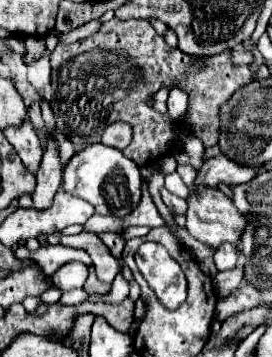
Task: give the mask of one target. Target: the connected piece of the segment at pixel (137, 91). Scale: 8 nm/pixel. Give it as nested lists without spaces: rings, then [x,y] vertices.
[[[119,20],[105,22],[95,36],[79,40],[75,44],[59,44],[51,52],[53,68],[53,96],[51,108],[55,112],[57,130],[63,132],[77,148],[99,142],[107,124],[117,120],[133,126],[133,142],[123,150],[127,158],[145,168],[163,156],[175,152],[175,128],[169,116],[161,116],[147,106],[147,96],[155,94],[161,86],[173,86],[175,82],[189,96],[189,122],[193,134],[203,140],[205,146],[219,142],[219,106],[231,98],[231,94],[251,80],[247,66],[233,66],[231,52],[221,52],[211,58],[187,56],[181,50],[171,50],[163,36],[159,36],[149,20]]]

